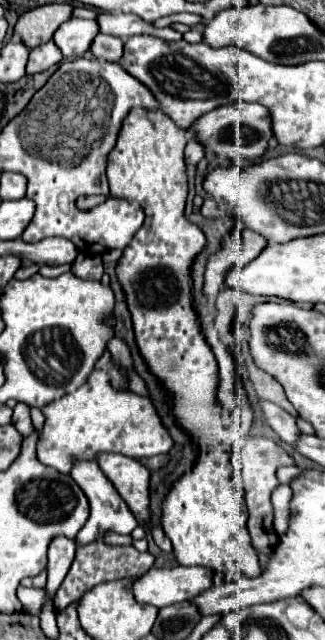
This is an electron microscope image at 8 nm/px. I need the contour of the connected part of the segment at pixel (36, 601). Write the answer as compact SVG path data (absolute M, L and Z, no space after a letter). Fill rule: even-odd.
M25 586L17 588L17 598L23 604L23 612L27 612L31 616L39 616L43 606L49 600L45 588L25 588Z

